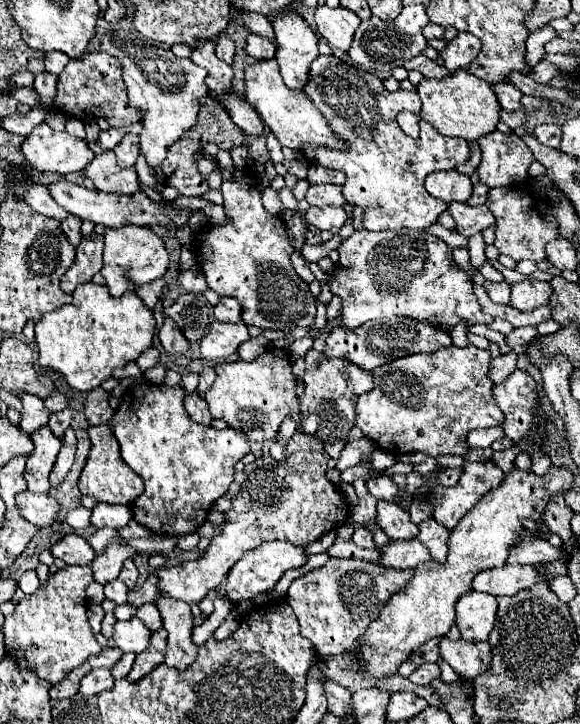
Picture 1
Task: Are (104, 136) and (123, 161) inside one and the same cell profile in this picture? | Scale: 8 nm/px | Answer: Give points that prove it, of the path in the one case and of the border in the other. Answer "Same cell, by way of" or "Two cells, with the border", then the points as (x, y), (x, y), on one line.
Two cells, with the border (113, 150), (127, 135), (137, 134), (139, 136)

